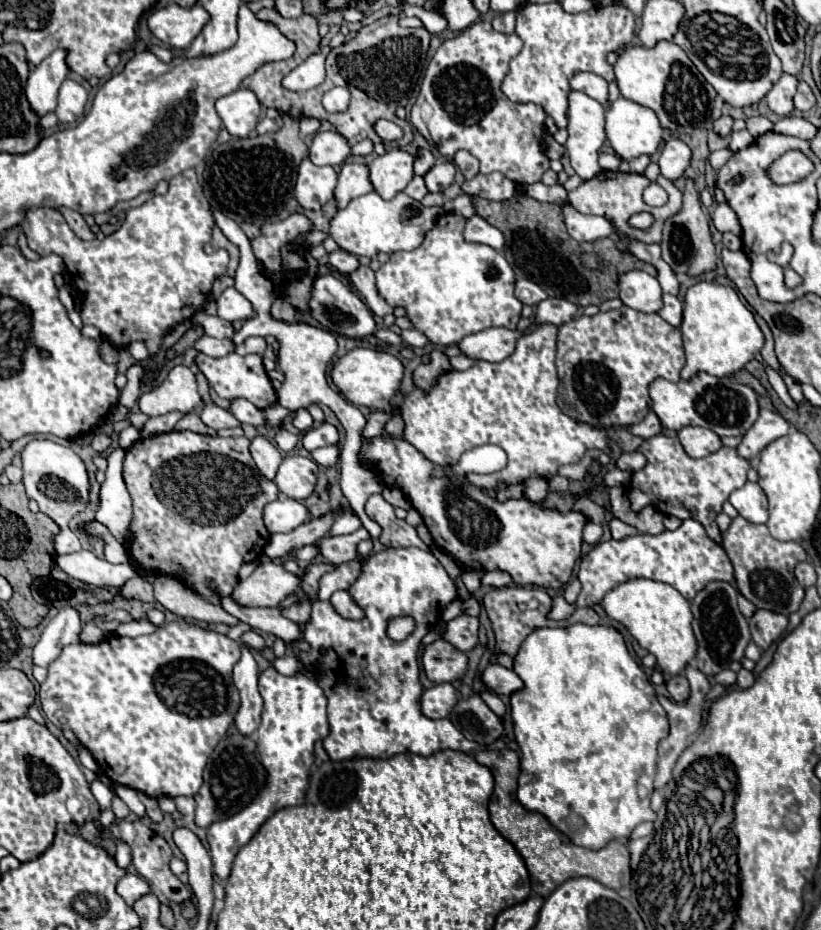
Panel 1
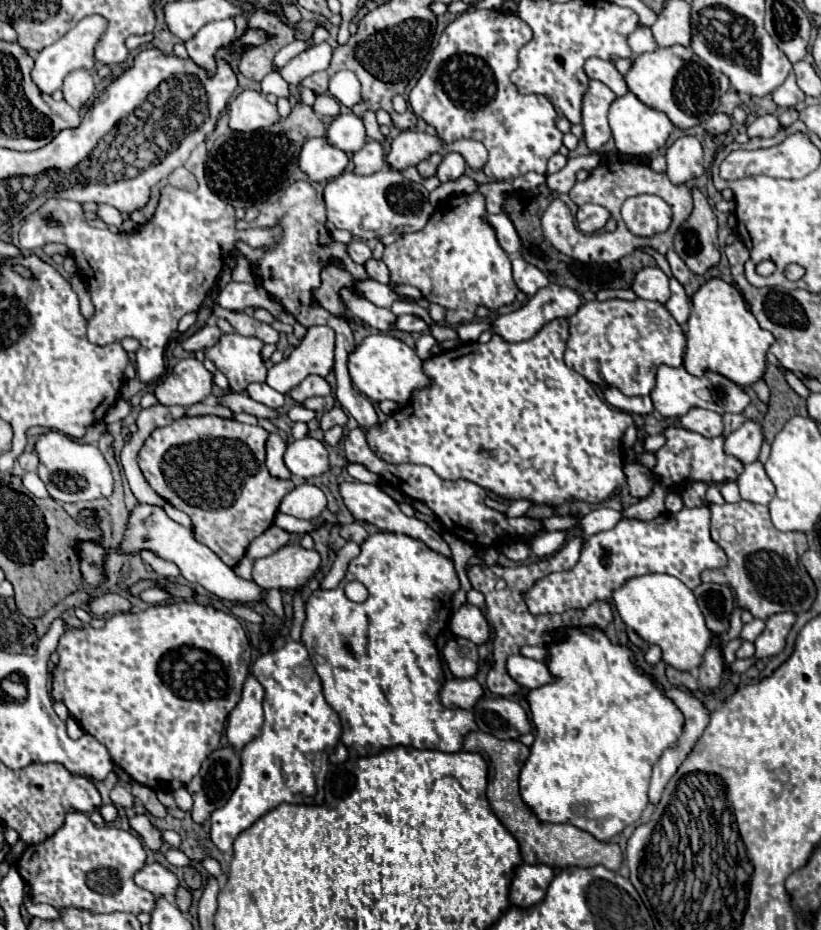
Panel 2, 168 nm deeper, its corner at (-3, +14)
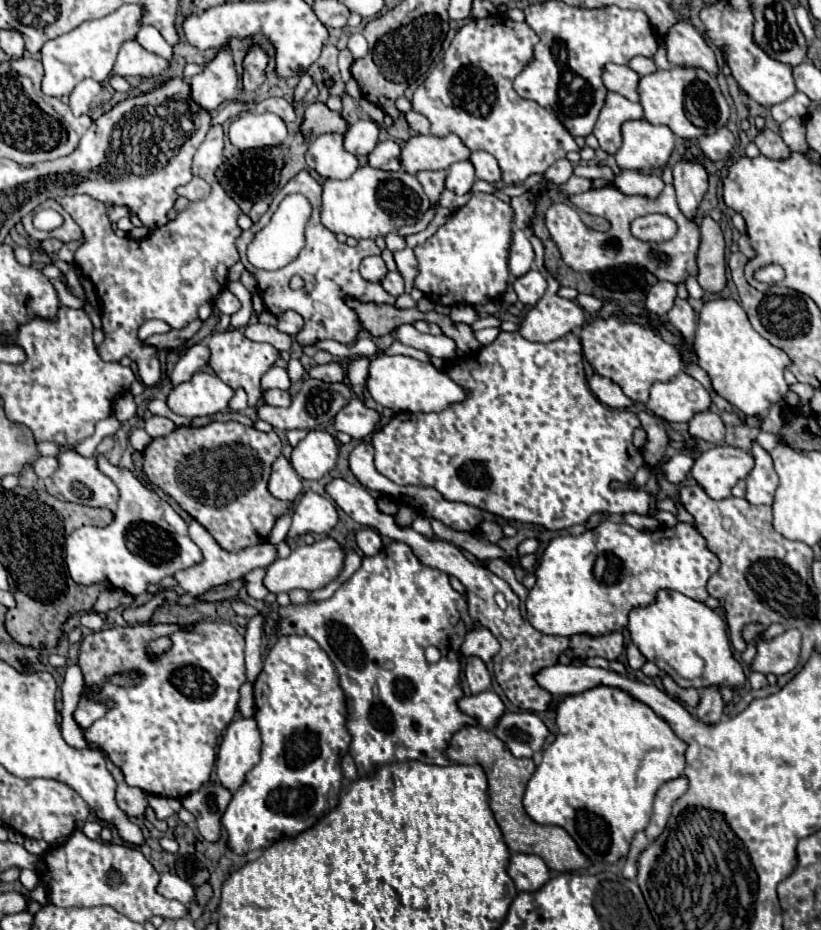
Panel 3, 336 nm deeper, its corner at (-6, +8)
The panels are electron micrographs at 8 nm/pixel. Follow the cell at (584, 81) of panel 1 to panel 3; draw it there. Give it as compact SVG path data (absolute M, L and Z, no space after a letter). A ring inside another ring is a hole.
M608 64L602 70L602 80L604 86L612 92L622 94L624 98L628 98L630 102L638 102L638 92L636 92L636 84L638 84L638 74L634 70L630 70L628 66L618 66L618 64Z

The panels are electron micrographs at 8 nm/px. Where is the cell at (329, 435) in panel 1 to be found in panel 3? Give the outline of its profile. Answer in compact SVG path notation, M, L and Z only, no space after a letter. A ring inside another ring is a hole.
M352 398L352 402L348 402L348 406L344 406L336 414L334 428L350 434L354 440L362 440L364 436L376 430L378 422L380 422L380 416L374 410L366 408L362 400Z

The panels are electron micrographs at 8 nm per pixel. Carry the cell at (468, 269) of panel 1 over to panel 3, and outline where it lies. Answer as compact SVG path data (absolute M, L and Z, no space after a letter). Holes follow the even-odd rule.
M478 192L472 200L458 208L452 218L438 228L424 244L414 248L418 260L418 276L414 288L418 288L430 302L448 306L468 304L472 308L498 300L508 288L508 246L512 240L512 208L492 194Z

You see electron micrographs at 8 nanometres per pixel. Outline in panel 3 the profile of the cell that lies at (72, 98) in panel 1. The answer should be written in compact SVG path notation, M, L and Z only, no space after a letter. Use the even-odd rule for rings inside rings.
M82 80L70 94L70 110L74 116L88 114L110 100L110 92L96 80Z

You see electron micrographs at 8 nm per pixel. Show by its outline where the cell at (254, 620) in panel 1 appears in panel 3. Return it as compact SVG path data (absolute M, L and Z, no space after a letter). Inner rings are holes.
M98 456L96 462L98 468L120 488L120 500L110 526L84 526L66 538L66 564L76 584L90 586L104 582L110 588L120 588L138 596L146 590L148 582L158 582L164 576L190 568L204 558L200 548L190 540L186 522L180 514L176 514L174 508L154 490L148 490L148 484L134 478L130 470L112 466L104 456Z

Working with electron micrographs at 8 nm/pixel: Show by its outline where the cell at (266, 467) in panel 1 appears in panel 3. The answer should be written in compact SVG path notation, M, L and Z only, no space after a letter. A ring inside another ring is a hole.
M280 456L276 458L276 462L272 464L272 474L268 480L268 490L280 498L280 500L298 500L298 496L302 494L302 482L300 476L296 474L296 470L292 468L292 464Z

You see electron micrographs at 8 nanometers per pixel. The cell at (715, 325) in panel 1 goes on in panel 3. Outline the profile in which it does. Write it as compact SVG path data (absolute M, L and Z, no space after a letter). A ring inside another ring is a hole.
M732 298L704 302L698 316L694 352L698 356L698 366L708 372L714 392L748 416L766 414L768 408L788 392L784 380L784 368L790 364L788 354L754 330L744 308Z

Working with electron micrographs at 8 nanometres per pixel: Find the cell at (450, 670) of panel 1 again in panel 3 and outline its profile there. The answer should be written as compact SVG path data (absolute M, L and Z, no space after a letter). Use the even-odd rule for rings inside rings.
M468 656L464 672L466 672L466 680L468 680L472 694L478 694L478 692L484 692L490 688L490 674L486 670L486 664L480 658Z

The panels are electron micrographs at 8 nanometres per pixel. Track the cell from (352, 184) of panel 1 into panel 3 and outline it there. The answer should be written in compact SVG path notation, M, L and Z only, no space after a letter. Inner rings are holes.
M394 140L380 142L368 154L368 166L378 170L400 170L400 146Z

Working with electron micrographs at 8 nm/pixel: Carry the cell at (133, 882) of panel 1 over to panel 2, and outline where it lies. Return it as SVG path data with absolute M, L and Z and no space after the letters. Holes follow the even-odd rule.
M159 862L147 864L141 872L137 872L135 882L149 892L165 897L170 903L176 903L175 893L179 886L179 878Z

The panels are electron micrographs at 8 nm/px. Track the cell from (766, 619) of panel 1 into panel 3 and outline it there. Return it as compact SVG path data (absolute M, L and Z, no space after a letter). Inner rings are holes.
M788 628L784 634L758 644L758 654L750 664L752 672L760 674L786 674L798 664L800 632Z

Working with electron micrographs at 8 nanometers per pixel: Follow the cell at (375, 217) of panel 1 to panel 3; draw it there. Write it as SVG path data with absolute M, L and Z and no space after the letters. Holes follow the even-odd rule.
M370 166L358 168L348 180L326 180L322 186L322 224L334 234L342 232L356 240L388 236L402 226L416 224L430 208L428 196L424 194L416 176L398 172L382 172Z

